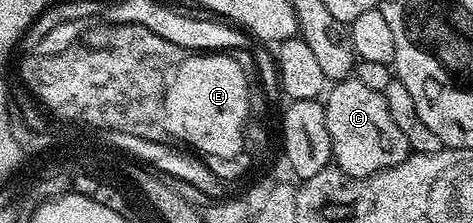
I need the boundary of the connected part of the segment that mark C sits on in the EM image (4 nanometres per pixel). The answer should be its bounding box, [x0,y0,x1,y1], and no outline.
[323,77,409,179]

